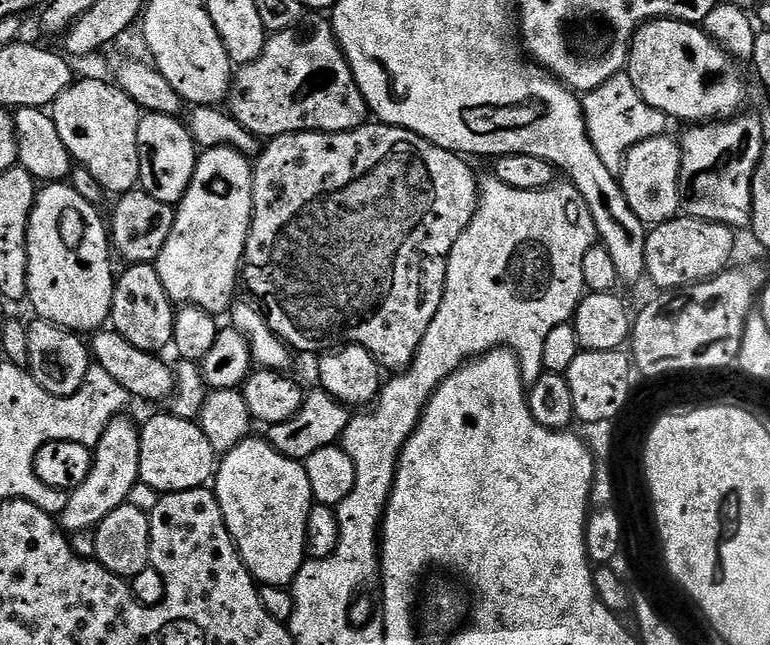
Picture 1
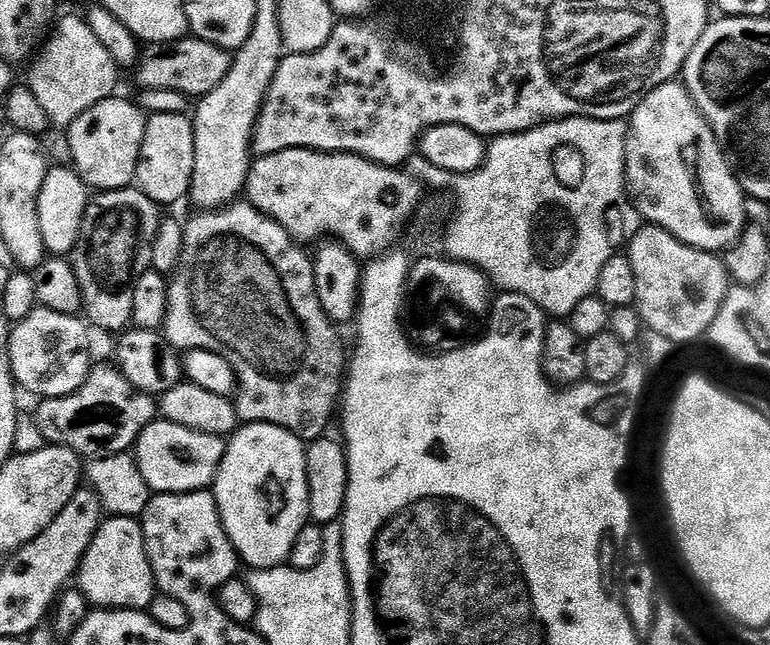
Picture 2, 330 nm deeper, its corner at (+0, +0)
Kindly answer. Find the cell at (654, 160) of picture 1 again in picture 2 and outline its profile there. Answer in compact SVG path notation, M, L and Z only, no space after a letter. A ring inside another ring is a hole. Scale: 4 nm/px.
M669 82L660 84L657 88L645 91L644 97L639 97L636 109L632 111L630 119L627 121L628 141L626 142L626 154L624 155L624 178L626 181L626 191L632 201L632 207L636 209L641 217L644 216L649 225L665 228L670 234L674 234L674 238L678 238L683 244L694 246L703 252L711 252L713 254L723 253L725 250L733 247L743 237L746 231L746 223L744 224L744 203L746 197L744 191L740 188L739 182L736 181L736 173L728 164L728 158L724 155L719 144L716 143L712 135L712 127L704 121L704 115L699 112L696 105L688 97L688 92L684 89L683 83ZM704 184L708 184L708 188L712 192L716 192L716 228L712 228L712 220L704 213Z

